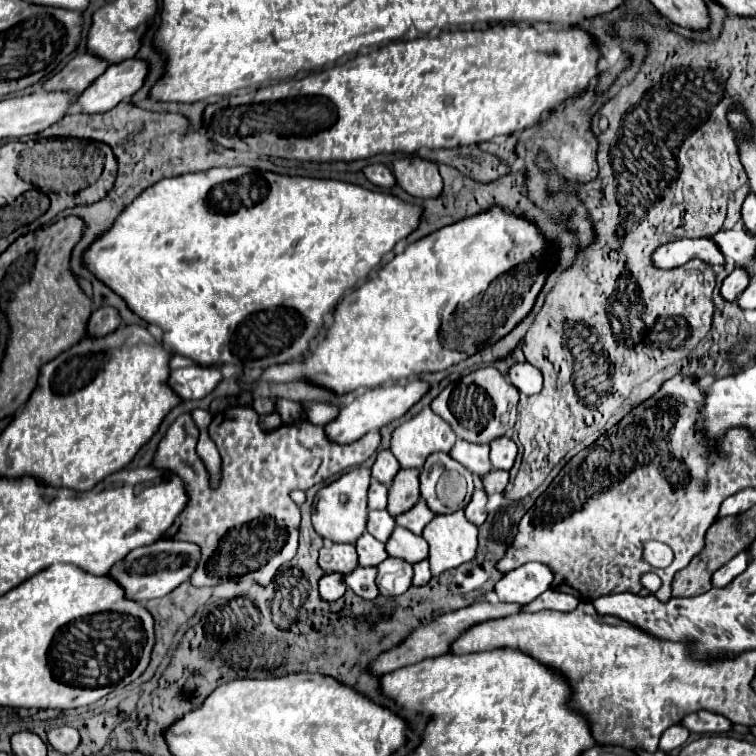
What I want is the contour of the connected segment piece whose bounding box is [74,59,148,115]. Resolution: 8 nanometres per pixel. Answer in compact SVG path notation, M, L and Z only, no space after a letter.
M126 59L110 65L94 83L76 95L74 105L86 115L106 113L120 101L130 99L144 83L148 67L140 59Z

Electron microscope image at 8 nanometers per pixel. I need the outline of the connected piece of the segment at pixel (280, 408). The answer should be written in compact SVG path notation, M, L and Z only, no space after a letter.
M276 399L274 401L274 411L282 417L282 423L288 425L296 419L304 419L304 409L300 403L294 403L294 401L288 401L288 399Z

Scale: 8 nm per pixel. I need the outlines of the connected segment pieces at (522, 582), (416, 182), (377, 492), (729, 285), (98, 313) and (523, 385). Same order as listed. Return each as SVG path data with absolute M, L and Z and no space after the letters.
M526 563L526 565L520 565L518 569L506 573L494 585L494 593L496 593L498 601L502 601L502 603L524 605L524 603L534 601L534 597L538 597L546 589L550 589L552 577L554 575L550 573L550 569L546 569L546 565Z
M396 159L392 163L394 177L398 185L412 197L440 197L442 195L442 177L438 173L438 165L426 159Z
M374 479L368 491L368 509L386 509L386 495L388 495L388 487Z
M734 269L734 271L722 281L722 287L720 287L722 299L726 299L726 301L736 301L738 295L748 287L748 283L750 283L750 277L742 275L742 269Z
M100 307L90 315L86 335L88 337L104 337L106 333L114 333L120 325L120 317L112 307Z
M528 361L514 363L508 369L508 377L522 395L536 395L542 389L542 373Z

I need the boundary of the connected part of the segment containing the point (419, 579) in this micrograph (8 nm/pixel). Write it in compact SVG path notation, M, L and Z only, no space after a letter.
M418 561L412 565L414 567L414 577L412 577L412 585L426 585L426 581L430 581L430 569L428 569L428 561Z

